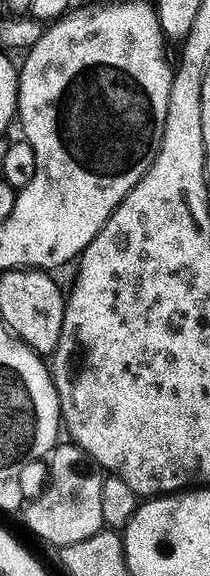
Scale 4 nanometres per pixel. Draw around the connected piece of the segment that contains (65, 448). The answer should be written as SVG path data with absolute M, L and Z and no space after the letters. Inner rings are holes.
M60 443L52 450L52 478L48 481L48 490L41 497L34 498L24 509L24 521L29 531L55 547L82 543L82 539L90 539L90 535L105 528L102 519L102 483L105 474L96 467L87 469L84 466L85 454L79 448L68 445Z

